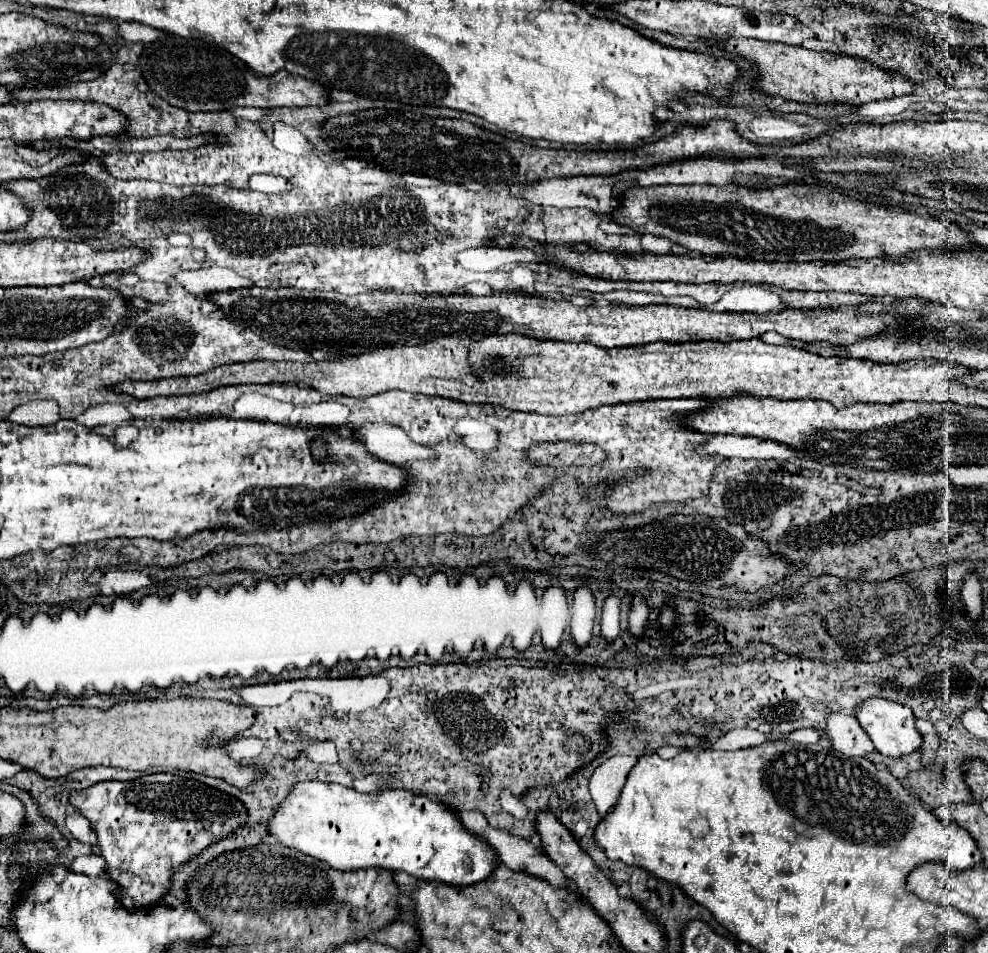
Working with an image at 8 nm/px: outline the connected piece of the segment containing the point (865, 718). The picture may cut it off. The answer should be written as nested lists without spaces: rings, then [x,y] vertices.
[[[869,698],[857,708],[857,720],[859,720],[861,728],[873,740],[875,748],[883,756],[901,758],[901,756],[919,752],[923,746],[923,736],[915,728],[915,716],[913,716],[913,710],[909,706],[903,706],[903,704],[897,704],[891,700],[883,700],[883,698]]]

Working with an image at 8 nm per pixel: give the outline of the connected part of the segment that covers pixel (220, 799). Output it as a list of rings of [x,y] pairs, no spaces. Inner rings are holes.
[[[149,774],[131,782],[99,782],[99,786],[71,794],[71,804],[93,824],[99,838],[99,854],[107,860],[107,874],[113,882],[121,884],[121,902],[131,906],[131,910],[145,910],[161,904],[163,896],[171,890],[173,874],[181,866],[247,824],[247,808],[235,796],[231,798],[227,792],[175,774]]]

